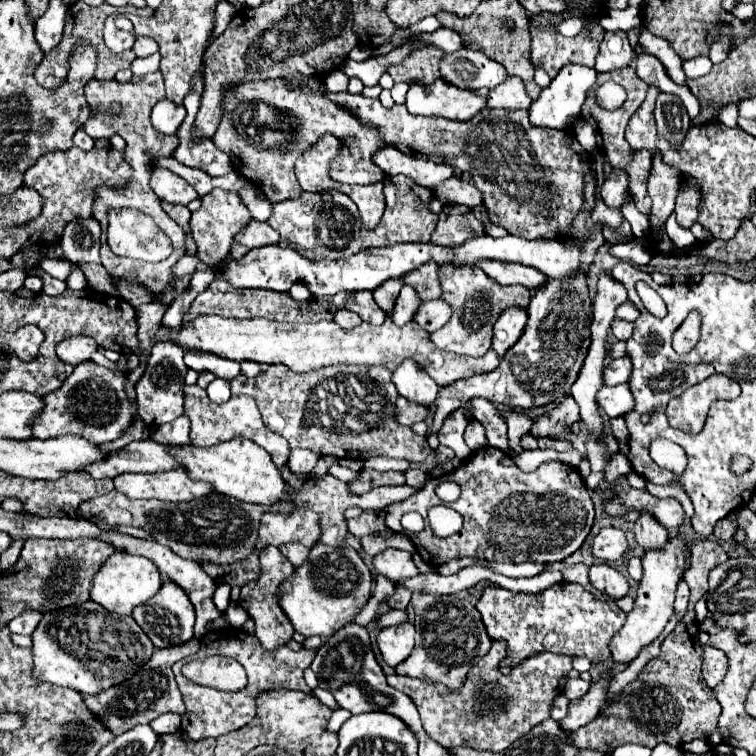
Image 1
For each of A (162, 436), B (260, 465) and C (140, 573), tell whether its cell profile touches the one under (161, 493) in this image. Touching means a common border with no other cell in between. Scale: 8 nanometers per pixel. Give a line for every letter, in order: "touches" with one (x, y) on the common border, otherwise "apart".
A: apart
B: touches (197, 479)
C: apart

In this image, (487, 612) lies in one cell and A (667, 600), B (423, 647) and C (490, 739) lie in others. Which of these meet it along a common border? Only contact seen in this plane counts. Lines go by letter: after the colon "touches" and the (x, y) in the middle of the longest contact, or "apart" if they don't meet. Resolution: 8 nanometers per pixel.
A: touches (615, 633)
B: touches (483, 622)
C: touches (546, 652)

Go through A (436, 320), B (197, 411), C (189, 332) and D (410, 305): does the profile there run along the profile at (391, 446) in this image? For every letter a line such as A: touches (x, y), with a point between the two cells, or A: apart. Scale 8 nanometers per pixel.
A: apart
B: touches (263, 420)
C: touches (331, 364)
D: apart

